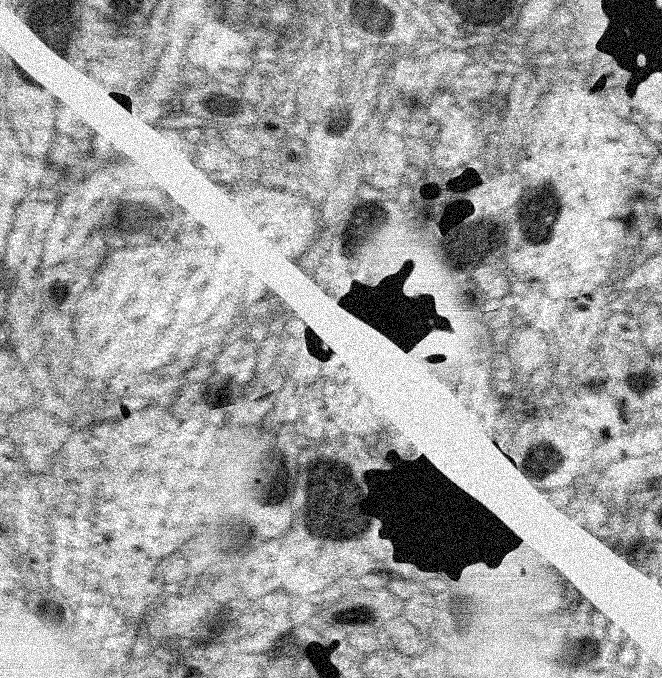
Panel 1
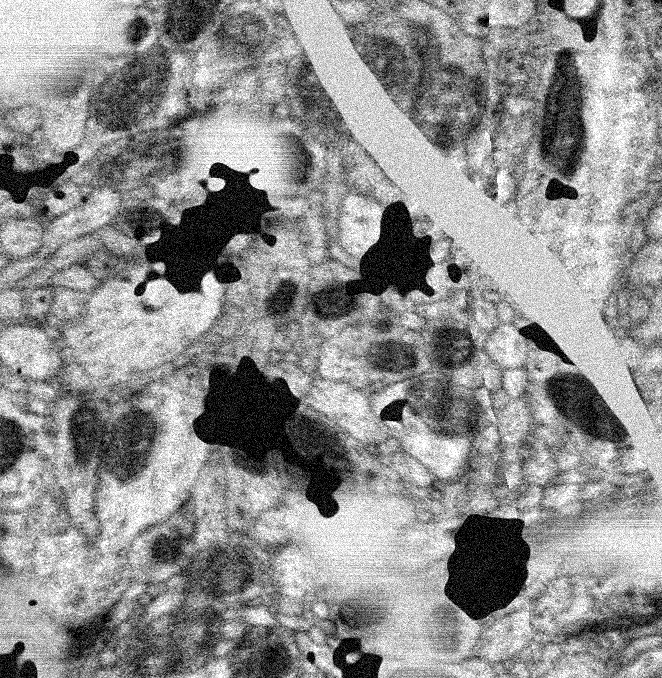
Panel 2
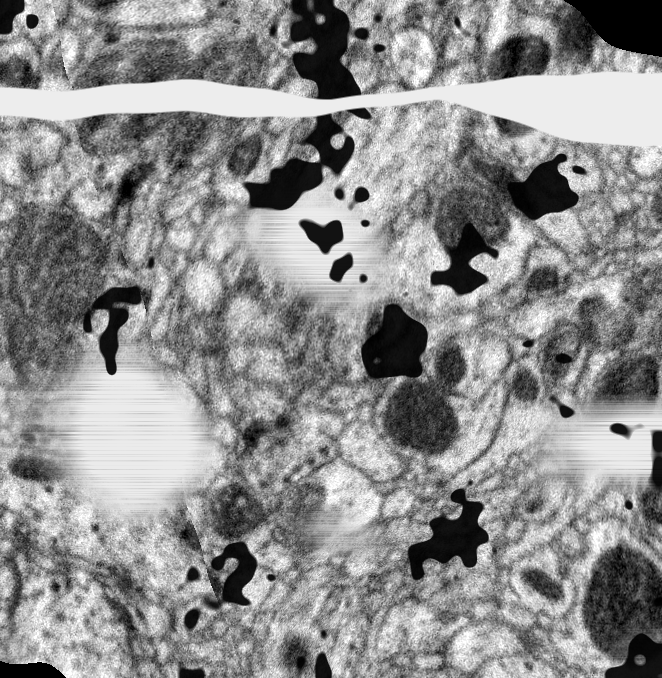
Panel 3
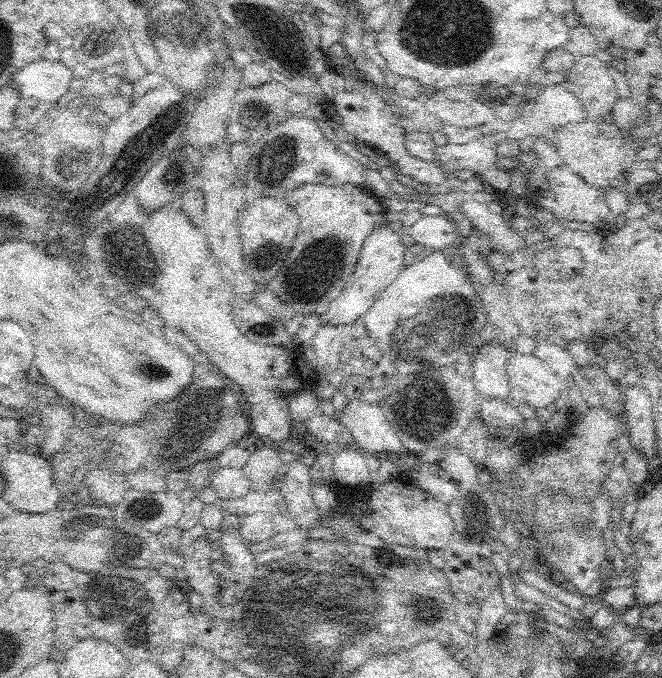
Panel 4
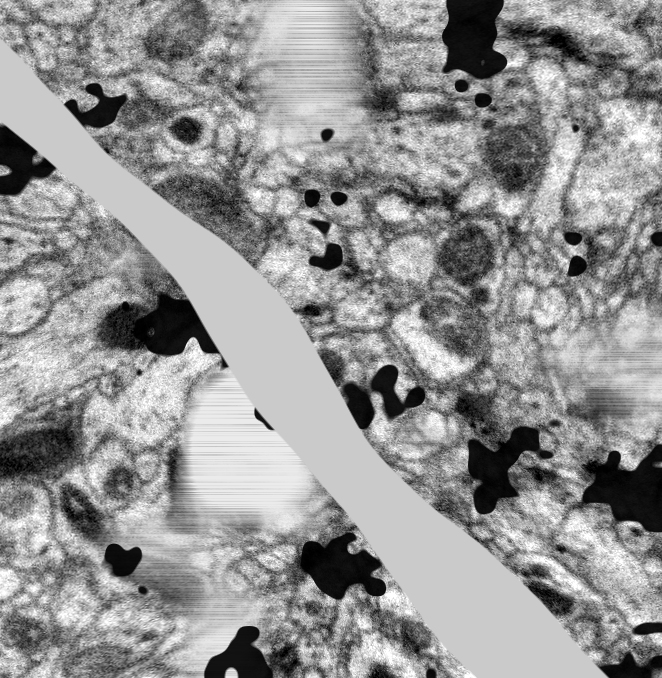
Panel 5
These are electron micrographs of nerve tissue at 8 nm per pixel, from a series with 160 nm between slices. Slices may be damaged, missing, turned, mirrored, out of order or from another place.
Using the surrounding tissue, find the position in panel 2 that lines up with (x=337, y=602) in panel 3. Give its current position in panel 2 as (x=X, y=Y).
(x=543, y=432)

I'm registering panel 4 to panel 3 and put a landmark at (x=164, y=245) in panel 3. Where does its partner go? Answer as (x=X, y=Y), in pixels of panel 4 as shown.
(x=228, y=536)

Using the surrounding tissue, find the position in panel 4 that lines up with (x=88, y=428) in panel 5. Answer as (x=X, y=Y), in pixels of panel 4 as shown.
(x=119, y=244)

